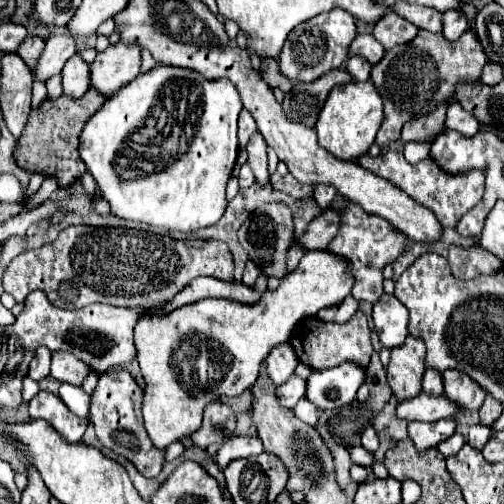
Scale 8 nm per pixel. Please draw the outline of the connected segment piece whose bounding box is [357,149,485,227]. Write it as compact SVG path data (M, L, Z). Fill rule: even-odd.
M387 149L387 153L371 157L369 153L361 155L357 159L357 163L361 167L365 167L367 171L387 179L389 183L397 185L399 189L403 189L413 201L417 201L423 207L429 207L437 219L441 221L443 227L455 227L459 223L459 219L479 203L479 199L483 197L483 171L473 169L467 173L447 173L443 171L431 157L419 161L419 163L407 163L407 159L403 157L403 151L391 151Z

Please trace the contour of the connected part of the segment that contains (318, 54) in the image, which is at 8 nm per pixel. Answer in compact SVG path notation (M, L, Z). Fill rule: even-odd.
M333 9L329 13L315 15L307 23L299 23L295 31L289 33L277 61L281 75L289 77L293 83L297 81L313 81L323 73L341 67L347 61L349 45L353 43L355 31L355 17L351 17L345 9Z

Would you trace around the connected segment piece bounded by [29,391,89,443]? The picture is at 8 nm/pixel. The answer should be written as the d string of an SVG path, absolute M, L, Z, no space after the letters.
M39 391L29 401L29 415L31 419L47 419L55 431L59 431L67 441L79 443L87 429L89 419L81 419L67 411L67 405L49 391Z

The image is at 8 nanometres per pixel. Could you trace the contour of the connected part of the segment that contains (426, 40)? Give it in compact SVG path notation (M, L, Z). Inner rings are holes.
M419 31L411 43L389 49L381 63L371 69L371 81L385 105L385 119L377 133L377 143L387 147L391 141L397 141L405 121L415 115L427 115L435 103L451 99L457 81L477 83L483 63L487 63L487 57L471 31L465 31L457 41L447 41L441 33Z

